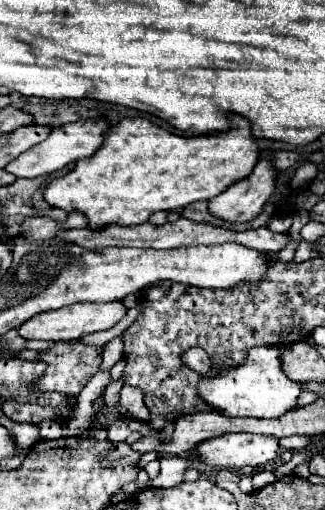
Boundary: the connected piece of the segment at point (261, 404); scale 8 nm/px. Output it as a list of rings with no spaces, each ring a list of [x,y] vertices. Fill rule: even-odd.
[[[261,346],[251,348],[247,360],[239,368],[223,370],[219,374],[211,374],[211,364],[203,364],[201,376],[209,376],[197,384],[199,396],[227,416],[253,416],[253,418],[279,418],[285,412],[297,410],[297,400],[303,392],[301,382],[287,378],[283,372],[283,364],[279,358],[279,348]]]

